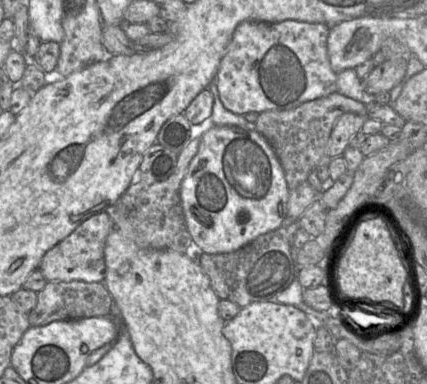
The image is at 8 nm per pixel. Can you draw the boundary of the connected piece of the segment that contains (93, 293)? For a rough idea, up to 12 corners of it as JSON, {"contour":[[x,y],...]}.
{"contour":[[47,282],[30,326],[107,317],[102,282]]}

